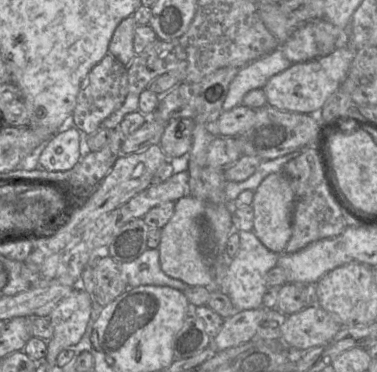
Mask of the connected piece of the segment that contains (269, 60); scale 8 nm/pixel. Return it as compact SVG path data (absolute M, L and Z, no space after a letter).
M281 47L240 68L231 81L222 111L242 105L243 97L251 90L263 88L268 80L290 67Z

